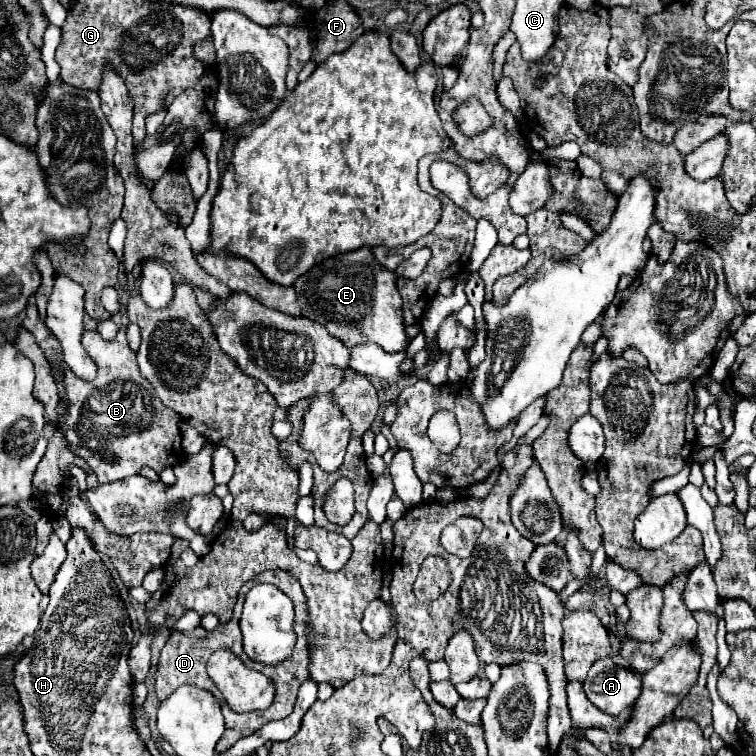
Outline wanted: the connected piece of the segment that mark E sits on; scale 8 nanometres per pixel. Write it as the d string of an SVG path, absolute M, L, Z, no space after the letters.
M364 246L316 264L294 282L294 290L302 314L322 324L344 346L374 342L390 354L406 350L408 338L402 328L402 300L396 290L396 274L378 266L370 248Z

